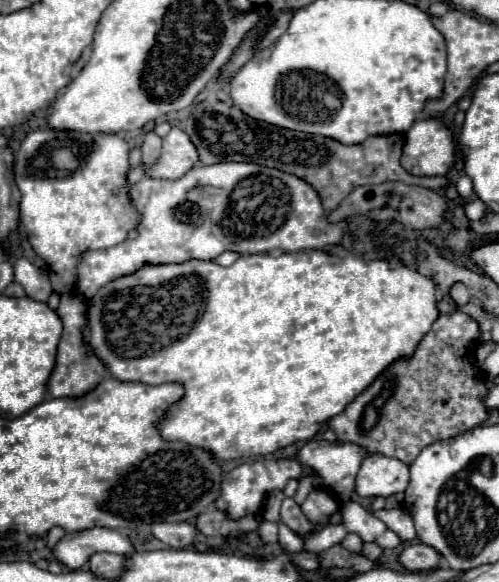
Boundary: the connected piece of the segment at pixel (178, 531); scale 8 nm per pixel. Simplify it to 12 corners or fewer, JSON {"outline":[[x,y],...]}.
{"outline":[[157,523],[153,535],[173,549],[193,545],[197,529]]}

